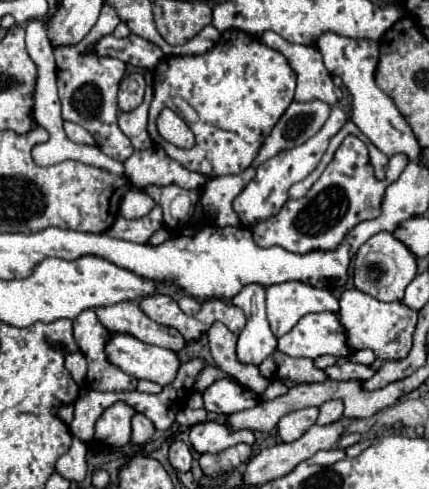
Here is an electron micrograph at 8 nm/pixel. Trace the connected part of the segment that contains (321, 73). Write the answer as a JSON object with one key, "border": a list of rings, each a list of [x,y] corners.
{"border":[[[264,32],[260,36],[260,42],[284,54],[288,64],[296,72],[296,102],[310,102],[318,98],[332,106],[342,98],[342,90],[334,86],[332,76],[328,74],[322,62],[322,54],[316,46],[290,44],[276,32]]]}

